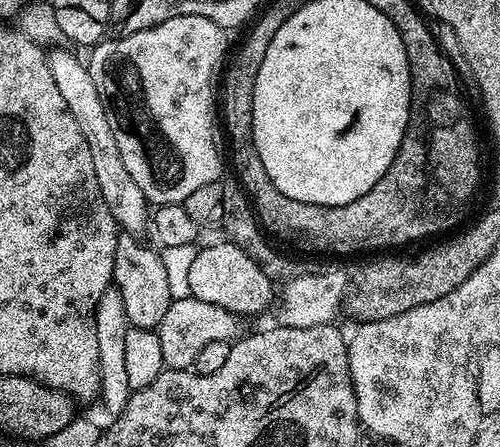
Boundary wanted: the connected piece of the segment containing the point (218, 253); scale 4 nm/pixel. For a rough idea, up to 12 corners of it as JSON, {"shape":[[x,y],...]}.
{"shape":[[242,246],[198,249],[190,296],[240,319],[264,312],[275,282]]}

